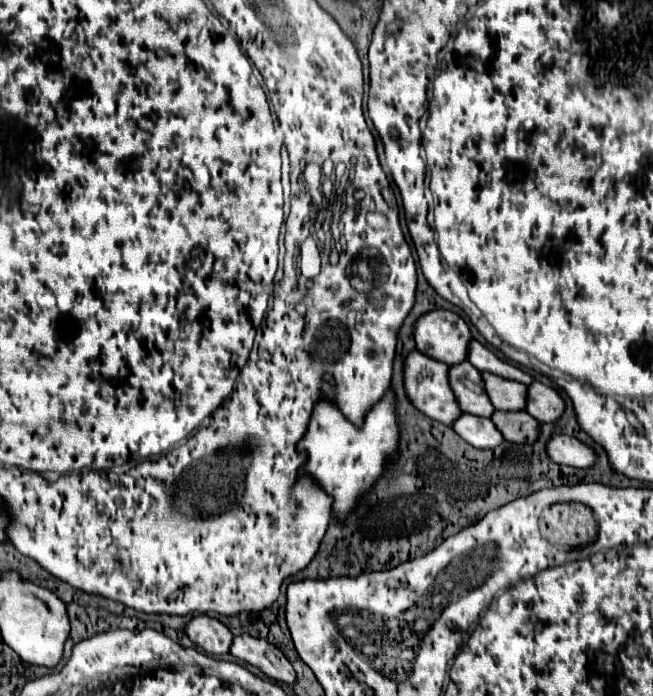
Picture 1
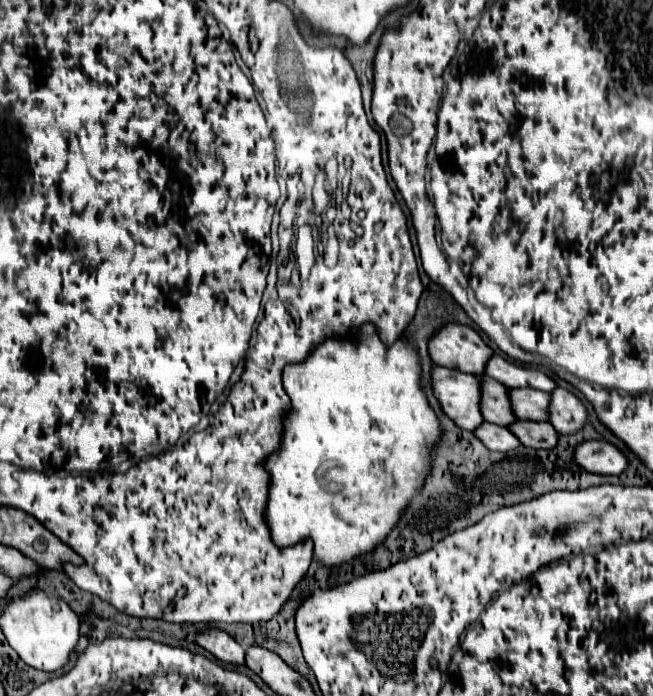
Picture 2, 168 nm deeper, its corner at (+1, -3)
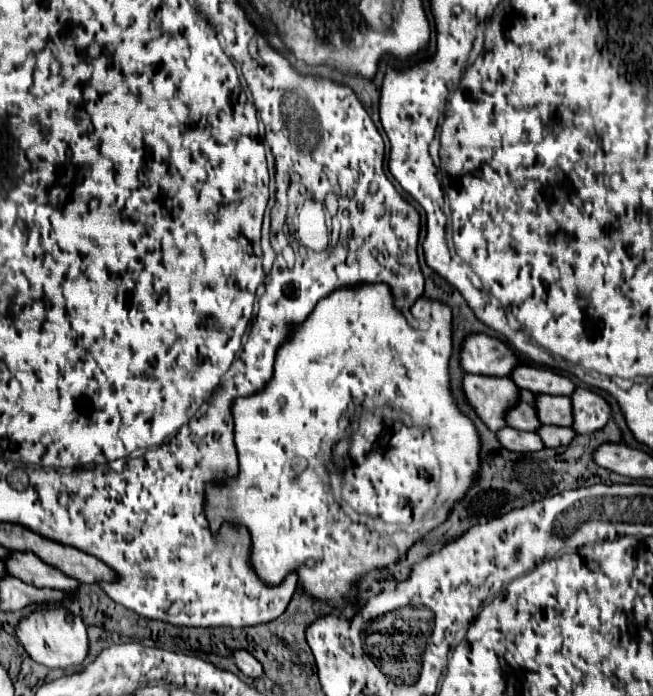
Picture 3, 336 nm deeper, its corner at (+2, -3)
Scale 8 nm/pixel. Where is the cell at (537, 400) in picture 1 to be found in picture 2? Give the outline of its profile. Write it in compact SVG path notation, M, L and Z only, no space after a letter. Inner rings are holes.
M555 389L551 393L549 403L549 423L557 429L561 435L571 435L579 431L587 421L585 405L567 389Z

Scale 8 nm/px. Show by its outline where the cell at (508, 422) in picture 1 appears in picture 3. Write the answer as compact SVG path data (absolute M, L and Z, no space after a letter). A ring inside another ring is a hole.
M542 425L536 433L542 437L546 447L566 447L576 437L576 431L570 427L552 427L552 425Z

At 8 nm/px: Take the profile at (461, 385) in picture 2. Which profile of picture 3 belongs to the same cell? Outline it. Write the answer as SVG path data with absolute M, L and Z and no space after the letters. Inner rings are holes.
M466 375L464 393L468 397L468 403L476 409L478 417L488 425L488 429L500 431L508 425L504 421L504 413L508 413L508 409L516 405L520 389L510 377Z

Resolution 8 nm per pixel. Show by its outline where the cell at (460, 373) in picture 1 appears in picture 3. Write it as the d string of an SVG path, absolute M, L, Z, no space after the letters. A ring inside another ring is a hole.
M526 389L520 391L520 403L506 413L506 421L510 427L520 431L536 431L542 425L536 415L536 395Z

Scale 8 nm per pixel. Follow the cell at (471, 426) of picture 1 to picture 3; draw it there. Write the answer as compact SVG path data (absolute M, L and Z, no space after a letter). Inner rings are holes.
M504 427L502 431L498 431L498 439L500 439L500 443L508 451L528 453L528 451L540 451L540 449L544 449L544 443L542 443L542 439L536 433L518 431L518 429L512 429L512 427Z

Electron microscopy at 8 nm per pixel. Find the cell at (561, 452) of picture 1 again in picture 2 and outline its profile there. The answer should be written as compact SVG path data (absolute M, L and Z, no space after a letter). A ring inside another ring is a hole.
M583 441L575 447L575 463L589 473L619 475L627 467L625 455L605 441Z

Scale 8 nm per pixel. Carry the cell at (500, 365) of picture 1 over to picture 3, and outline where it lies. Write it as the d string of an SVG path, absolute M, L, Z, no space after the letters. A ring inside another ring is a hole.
M520 365L510 377L520 389L528 389L536 395L572 395L576 389L576 383L570 377L536 365Z

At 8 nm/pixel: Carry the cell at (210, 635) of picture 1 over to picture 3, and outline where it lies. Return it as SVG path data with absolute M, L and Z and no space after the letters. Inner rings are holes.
M236 651L236 655L234 655L234 663L238 665L238 669L240 669L246 677L256 679L256 677L262 677L262 675L264 675L262 665L260 665L248 651Z

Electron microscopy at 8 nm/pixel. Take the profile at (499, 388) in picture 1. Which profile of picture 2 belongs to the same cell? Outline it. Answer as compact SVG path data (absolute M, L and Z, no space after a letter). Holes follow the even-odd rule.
M509 389L509 401L513 415L517 419L531 419L531 421L547 421L547 405L549 393L537 389Z

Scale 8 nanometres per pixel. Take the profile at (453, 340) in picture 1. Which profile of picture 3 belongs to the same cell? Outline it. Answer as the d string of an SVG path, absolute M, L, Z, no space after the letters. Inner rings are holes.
M468 335L462 345L462 367L466 373L508 377L520 365L520 357L500 339Z

